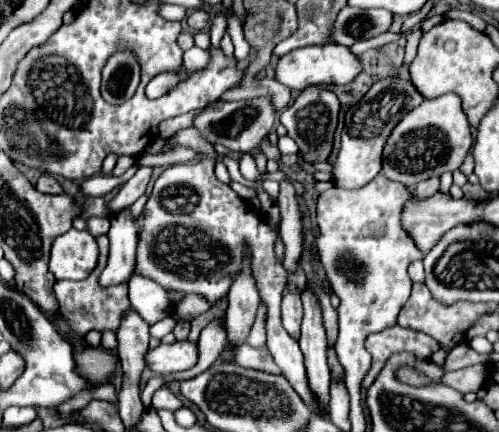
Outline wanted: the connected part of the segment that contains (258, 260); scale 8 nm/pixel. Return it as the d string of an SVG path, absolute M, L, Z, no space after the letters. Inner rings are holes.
M194 127L174 134L166 147L169 145L186 146L203 156L198 161L190 161L190 164L167 167L156 180L144 206L134 274L158 282L164 290L198 294L206 298L210 306L216 306L228 296L234 278L242 270L244 248L248 248L252 276L256 278L260 300L266 306L268 350L298 396L308 406L314 406L314 396L308 390L302 350L280 322L280 300L288 274L274 252L274 244L278 240L276 230L266 222L266 216L262 216L252 204L248 206L242 198L238 198L238 194L228 184L210 178L210 172L214 172L214 164L218 160L217 153Z

